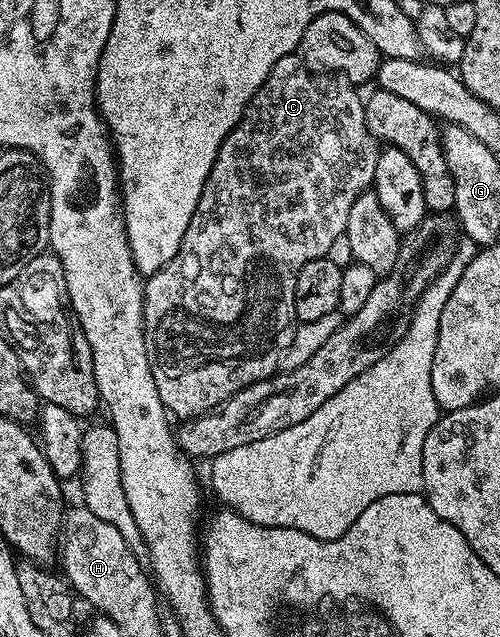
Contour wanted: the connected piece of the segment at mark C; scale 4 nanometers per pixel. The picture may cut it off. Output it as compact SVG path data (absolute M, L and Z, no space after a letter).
M297 52L283 56L283 60L279 60L279 64L271 68L271 72L267 72L267 80L263 80L259 92L255 92L255 96L246 106L239 124L225 137L219 148L207 184L199 196L195 216L191 216L191 224L187 224L187 232L183 232L179 252L175 252L175 256L163 268L144 279L145 347L151 376L155 376L155 388L159 388L159 400L163 400L166 411L173 416L178 414L181 420L199 418L218 409L221 403L238 394L240 390L267 380L282 369L285 353L291 348L299 325L295 312L295 284L299 280L299 272L303 272L303 268L311 260L326 257L331 244L347 228L347 216L351 216L351 206L373 185L379 143L367 128L362 95L357 95L353 88L324 90L316 81L320 82L313 71L307 69L305 59Z

